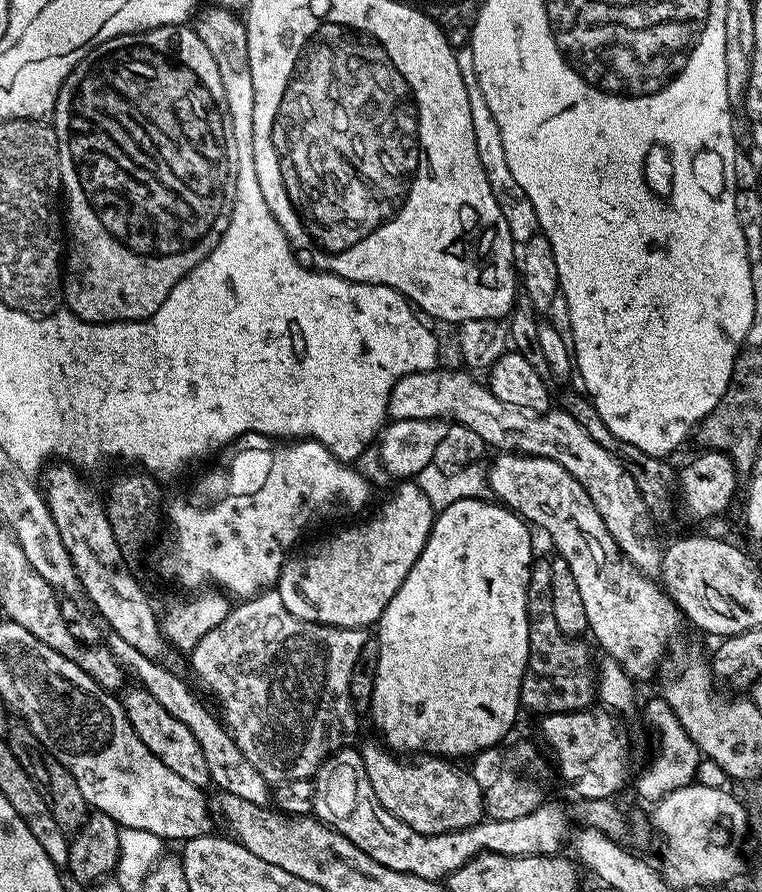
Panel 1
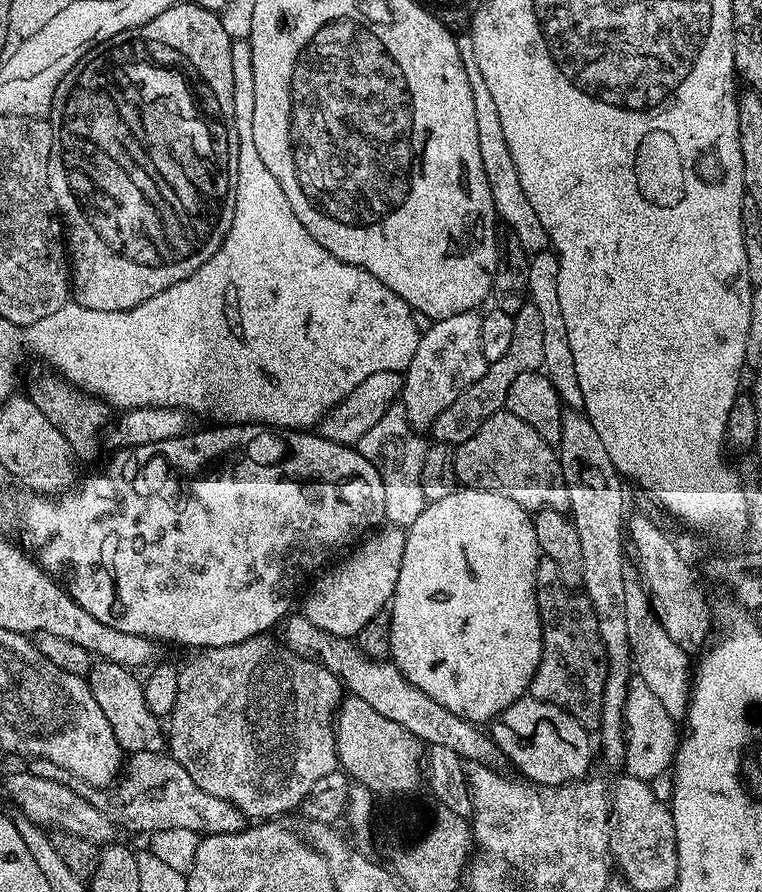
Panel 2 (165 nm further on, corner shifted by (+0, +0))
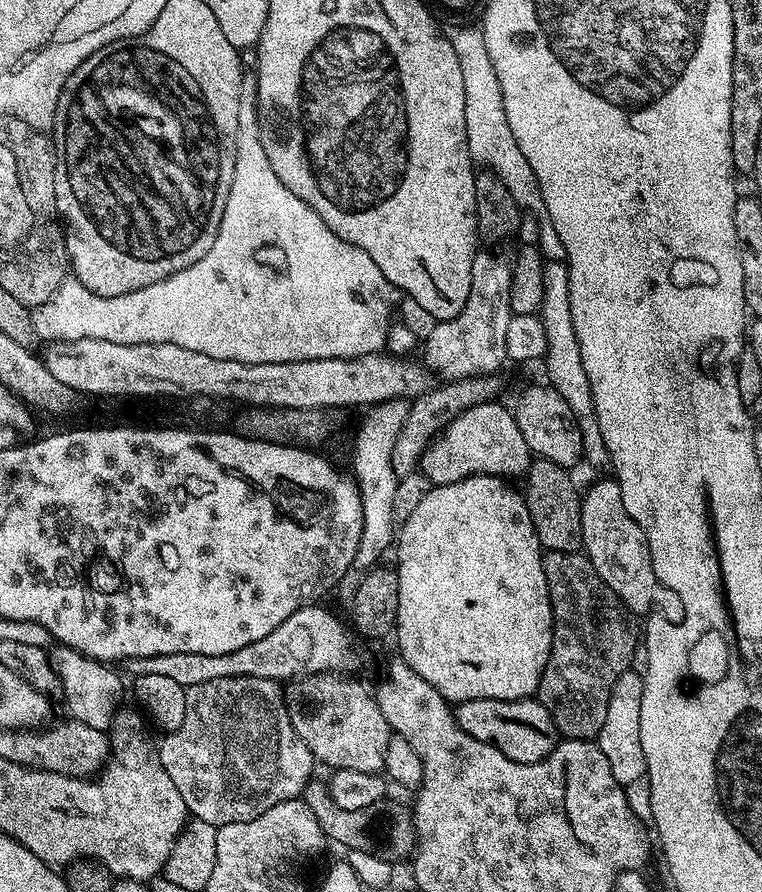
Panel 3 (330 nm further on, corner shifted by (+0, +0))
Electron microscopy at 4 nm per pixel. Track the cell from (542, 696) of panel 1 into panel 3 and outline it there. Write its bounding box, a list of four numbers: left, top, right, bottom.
[535,552,642,740]

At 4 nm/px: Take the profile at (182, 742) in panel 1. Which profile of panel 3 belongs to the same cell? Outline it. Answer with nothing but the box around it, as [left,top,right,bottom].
[48,643,122,733]

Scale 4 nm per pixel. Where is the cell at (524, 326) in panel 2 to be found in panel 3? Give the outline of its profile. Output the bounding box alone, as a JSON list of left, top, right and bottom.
[391,374,502,479]

